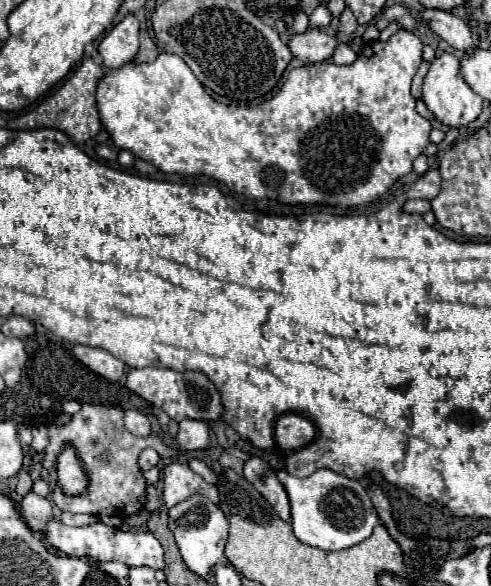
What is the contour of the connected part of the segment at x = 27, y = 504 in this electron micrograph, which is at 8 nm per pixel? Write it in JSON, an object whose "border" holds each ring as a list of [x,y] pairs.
{"border":[[[29,491],[29,493],[23,497],[21,513],[23,513],[25,521],[29,523],[31,531],[33,531],[35,535],[43,537],[43,527],[45,527],[45,523],[51,519],[51,503],[49,503],[45,497],[39,497],[39,495],[35,495],[33,491]]]}

